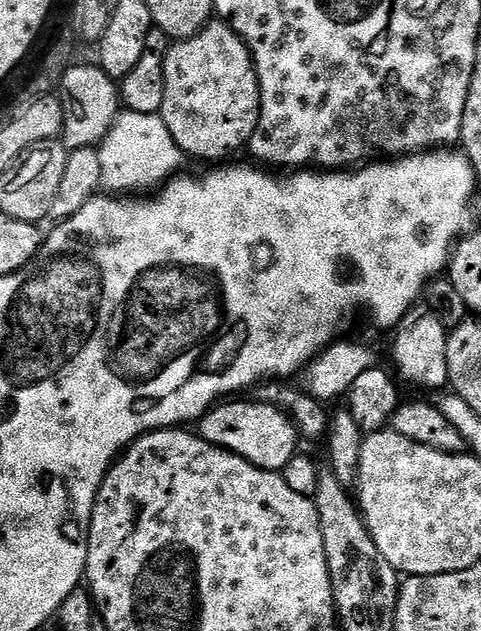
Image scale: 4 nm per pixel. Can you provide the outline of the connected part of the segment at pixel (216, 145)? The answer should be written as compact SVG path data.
M210 21L194 37L173 42L164 58L164 76L166 98L162 100L159 116L166 121L170 137L174 137L185 156L224 161L239 147L247 148L260 120L260 86L252 54L232 27L223 21Z

